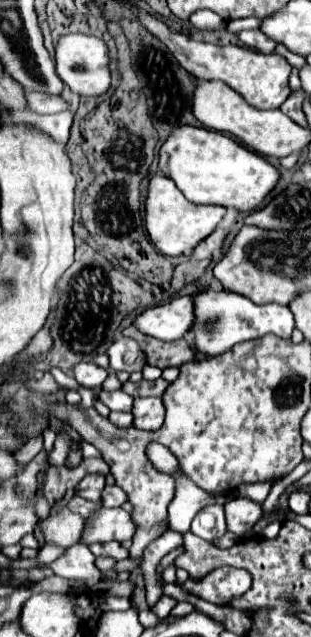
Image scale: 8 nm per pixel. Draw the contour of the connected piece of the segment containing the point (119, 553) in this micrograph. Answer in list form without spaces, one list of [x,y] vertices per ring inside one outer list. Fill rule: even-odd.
[[[108,541],[108,543],[94,543],[90,545],[90,551],[98,557],[98,555],[108,555],[114,557],[116,561],[126,559],[128,557],[128,549],[124,549],[118,541]]]

